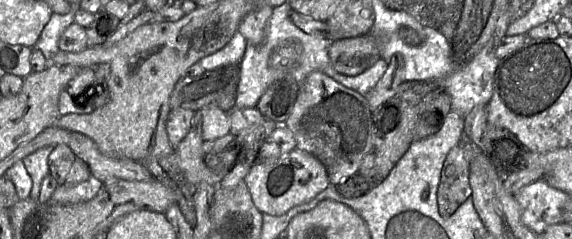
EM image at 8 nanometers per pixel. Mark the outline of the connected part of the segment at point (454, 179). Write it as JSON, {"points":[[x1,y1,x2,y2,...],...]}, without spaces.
{"points":[[459,143,446,156,437,189,437,207,442,218,449,218,471,196,469,164]]}

